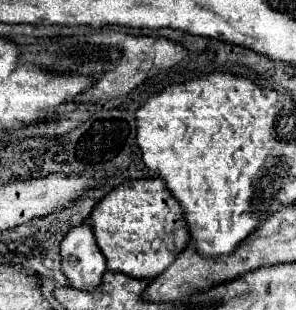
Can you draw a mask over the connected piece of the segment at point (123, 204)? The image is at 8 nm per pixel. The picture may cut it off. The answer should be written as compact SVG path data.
M161 178L127 180L113 188L91 212L97 244L107 258L107 270L123 272L139 280L153 280L159 276L189 242L183 208L169 194Z

